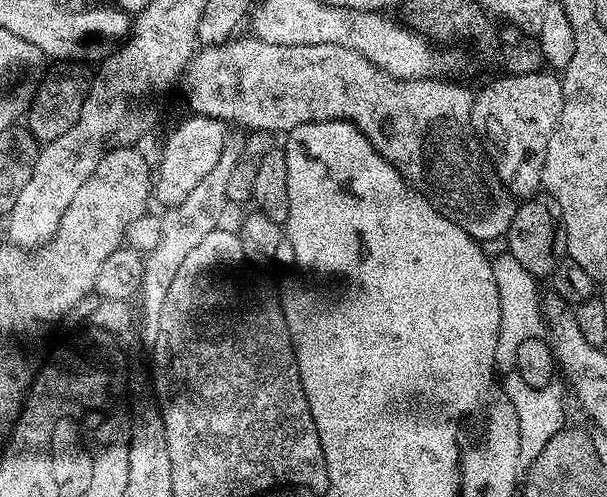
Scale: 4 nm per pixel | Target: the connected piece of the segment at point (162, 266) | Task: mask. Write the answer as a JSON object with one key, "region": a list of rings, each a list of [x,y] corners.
{"region":[[[230,134],[226,138],[226,146],[222,146],[222,158],[218,158],[214,170],[210,170],[210,174],[206,174],[206,178],[202,178],[202,182],[198,182],[198,186],[194,186],[194,190],[186,198],[182,198],[182,202],[178,202],[163,213],[165,216],[160,224],[160,237],[157,238],[152,253],[149,251],[144,258],[144,273],[138,297],[139,315],[140,312],[144,315],[144,320],[149,326],[159,324],[162,305],[166,303],[166,293],[170,291],[174,274],[178,274],[182,261],[191,254],[194,246],[198,246],[198,242],[202,242],[202,238],[206,238],[206,234],[221,227],[220,219],[223,218],[224,211],[230,208],[226,185],[238,157],[242,154],[243,145],[243,135]]]}

